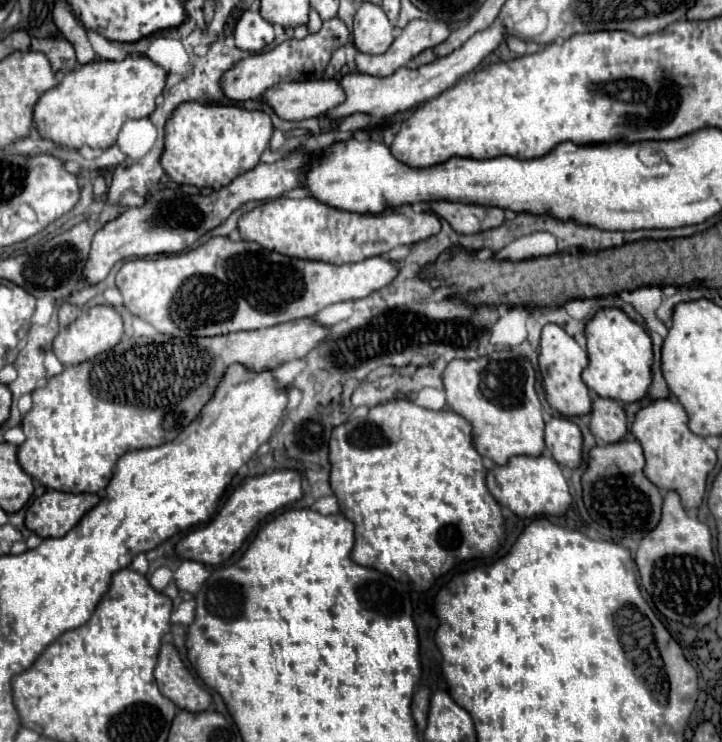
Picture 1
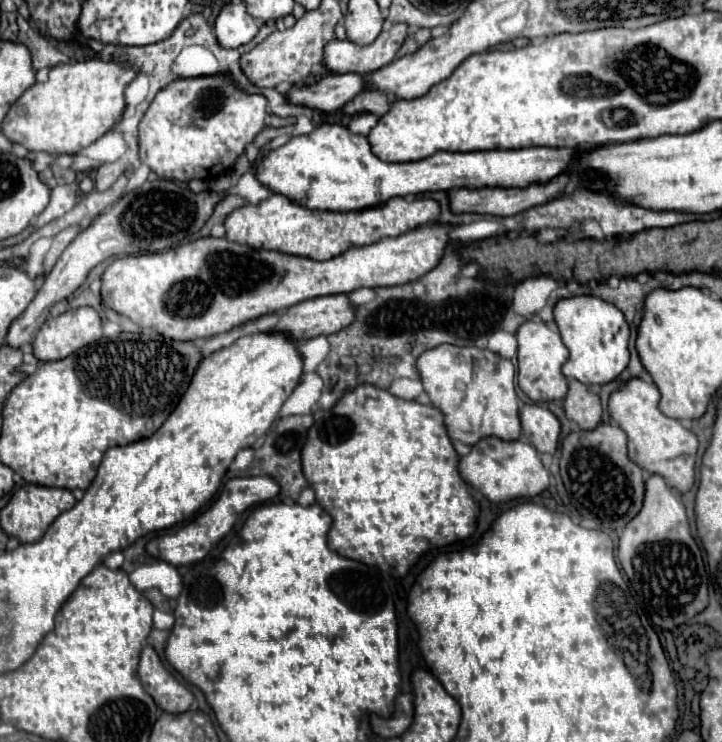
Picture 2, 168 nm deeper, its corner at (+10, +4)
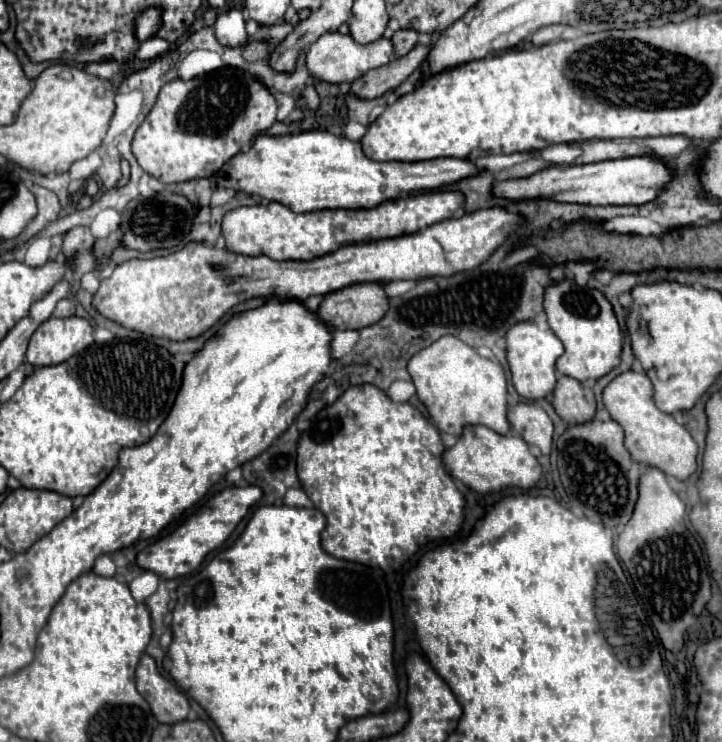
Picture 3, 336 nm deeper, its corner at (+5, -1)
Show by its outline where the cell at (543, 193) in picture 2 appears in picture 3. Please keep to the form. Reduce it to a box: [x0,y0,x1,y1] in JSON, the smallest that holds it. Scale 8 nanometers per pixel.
[493,156,673,204]

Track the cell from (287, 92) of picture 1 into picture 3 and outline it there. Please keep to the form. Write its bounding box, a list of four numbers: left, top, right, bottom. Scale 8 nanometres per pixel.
[349,42,431,98]

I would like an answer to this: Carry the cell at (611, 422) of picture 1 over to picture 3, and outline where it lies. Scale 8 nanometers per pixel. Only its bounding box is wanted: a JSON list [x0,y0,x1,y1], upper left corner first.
[553,376,595,424]

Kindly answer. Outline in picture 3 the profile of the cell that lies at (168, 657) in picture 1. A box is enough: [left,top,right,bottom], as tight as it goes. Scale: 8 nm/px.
[135,654,189,724]

